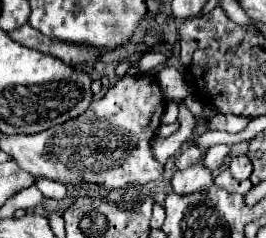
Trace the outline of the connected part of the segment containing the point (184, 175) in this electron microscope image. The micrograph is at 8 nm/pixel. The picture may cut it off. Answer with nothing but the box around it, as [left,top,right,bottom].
[171,159,213,195]

